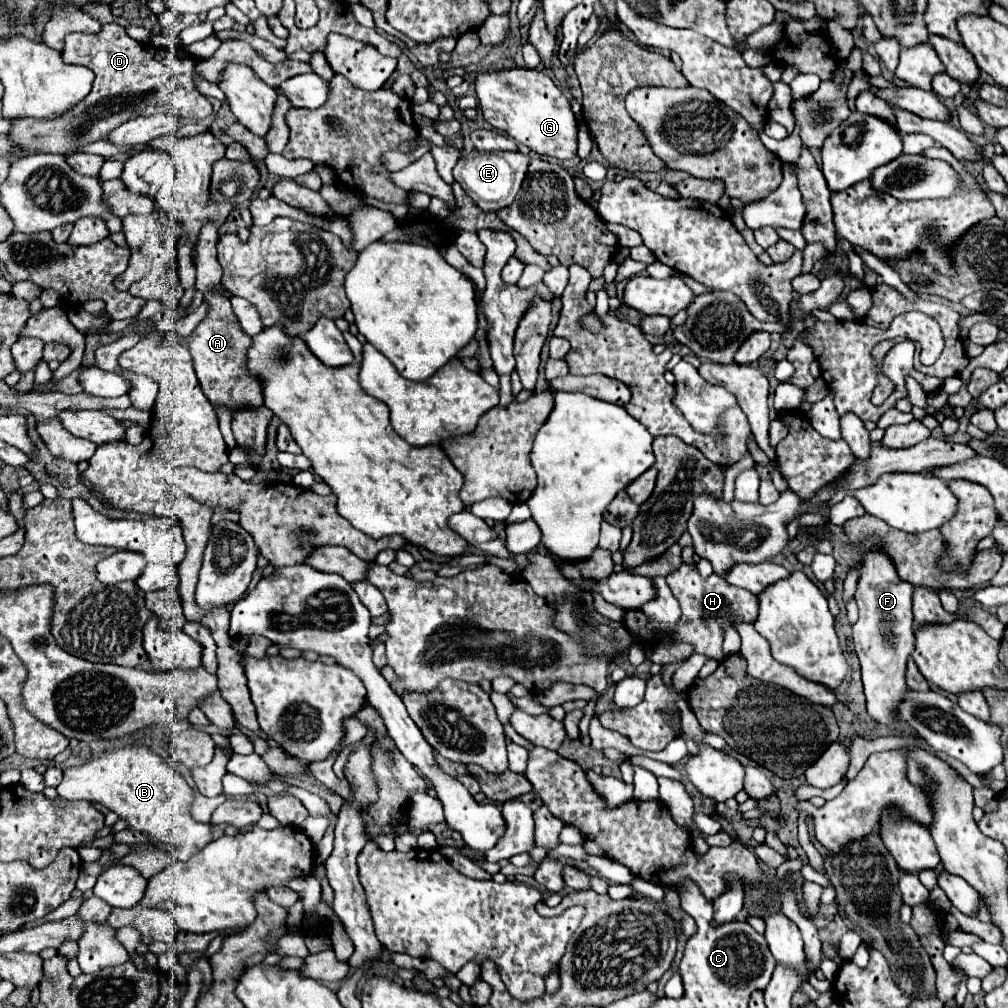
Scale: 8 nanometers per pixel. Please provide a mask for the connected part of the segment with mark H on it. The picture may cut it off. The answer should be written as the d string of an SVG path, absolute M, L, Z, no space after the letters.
M681 563L677 569L673 569L667 575L667 583L683 609L679 623L669 633L651 629L649 619L643 615L641 609L625 609L623 625L645 649L655 645L671 647L675 643L689 643L693 645L693 653L703 653L707 657L721 661L725 657L721 645L723 645L723 635L727 627L733 627L737 623L753 623L757 619L757 597L753 593L741 587L733 587L717 573L709 577L701 577L697 563Z

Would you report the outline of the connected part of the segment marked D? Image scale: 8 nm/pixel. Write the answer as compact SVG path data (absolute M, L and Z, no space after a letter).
M117 23L103 25L99 33L69 33L65 37L61 57L67 64L89 67L95 73L93 89L83 101L53 119L11 119L11 131L7 133L7 137L15 145L15 149L19 149L19 153L55 153L69 157L77 153L79 147L105 139L117 125L139 115L175 113L181 119L203 119L211 115L211 103L195 89L193 75L201 73L207 81L215 83L219 71L227 61L249 65L257 73L257 77L261 77L271 87L279 87L283 81L311 71L309 63L295 59L269 63L243 41L229 41L221 45L211 59L197 61L185 49L155 49L149 43L141 45L131 39Z

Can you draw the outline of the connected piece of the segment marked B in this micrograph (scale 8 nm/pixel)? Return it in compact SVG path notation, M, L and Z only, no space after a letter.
M145 745L111 749L81 765L67 767L63 771L63 781L57 785L57 793L69 801L87 799L91 803L103 803L125 819L129 829L143 831L157 843L171 845L175 849L173 855L179 861L187 861L213 839L211 825L193 821L189 813L191 787L187 781L177 775L159 753Z

